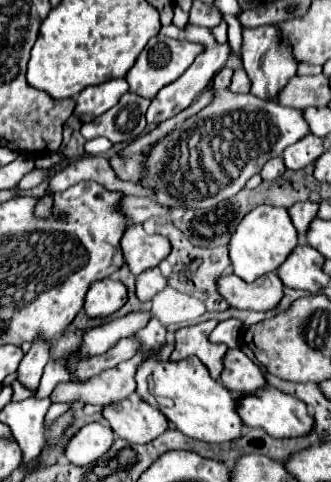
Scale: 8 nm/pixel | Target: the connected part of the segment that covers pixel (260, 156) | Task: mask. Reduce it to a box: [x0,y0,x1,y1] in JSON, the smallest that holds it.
[143,66,309,208]

